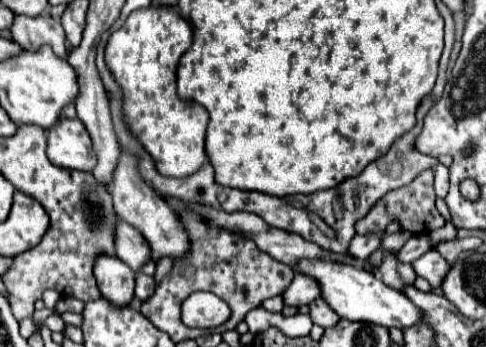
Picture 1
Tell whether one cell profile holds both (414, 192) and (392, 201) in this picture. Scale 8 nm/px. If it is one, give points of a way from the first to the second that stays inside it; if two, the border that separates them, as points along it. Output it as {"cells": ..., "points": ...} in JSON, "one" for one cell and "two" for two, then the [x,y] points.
{"cells":"one","points":[[402,193]]}

